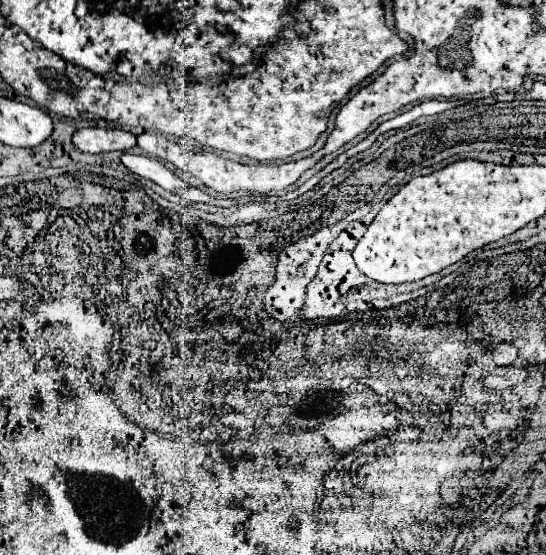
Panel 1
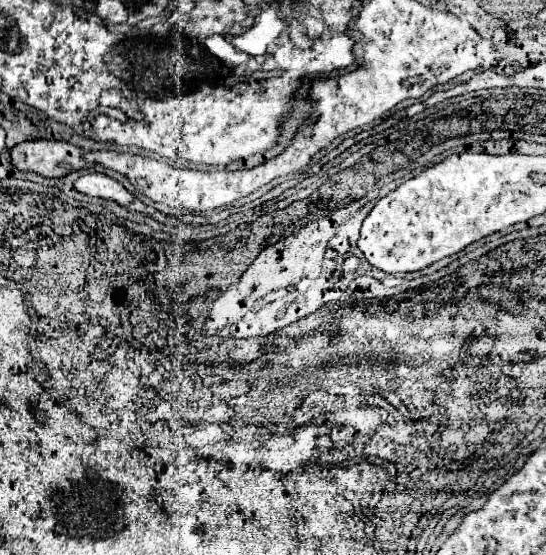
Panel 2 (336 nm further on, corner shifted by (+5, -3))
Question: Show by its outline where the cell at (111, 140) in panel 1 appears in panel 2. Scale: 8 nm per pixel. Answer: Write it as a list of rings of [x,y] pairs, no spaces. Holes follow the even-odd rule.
[[[34,140],[22,142],[10,148],[10,164],[22,172],[34,172],[44,178],[62,178],[74,166],[84,168],[84,160],[80,158],[82,150],[70,142],[60,140]],[[82,160],[82,162],[80,162]],[[64,162],[66,168],[58,164]]]

